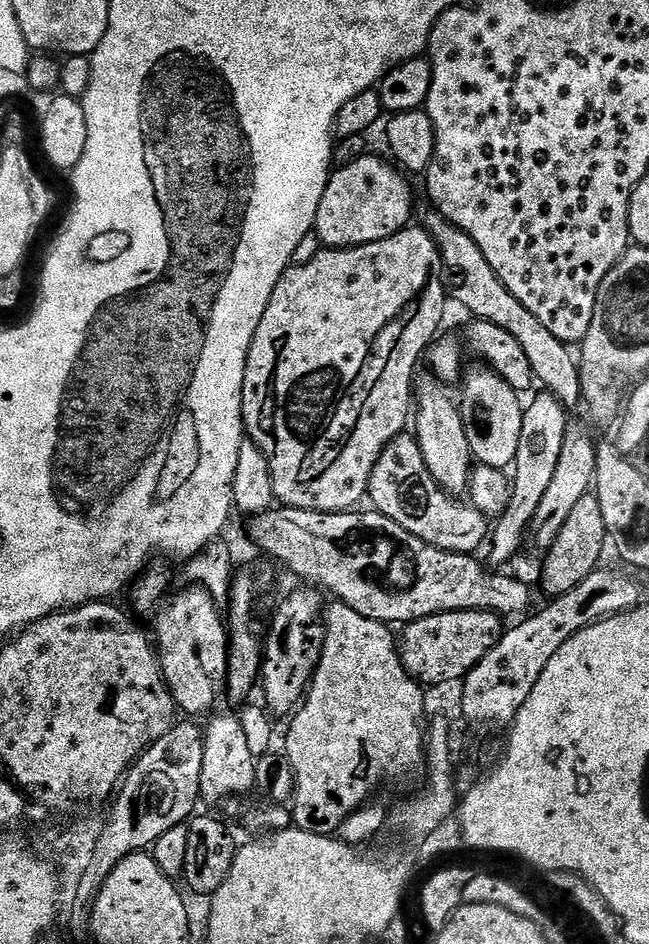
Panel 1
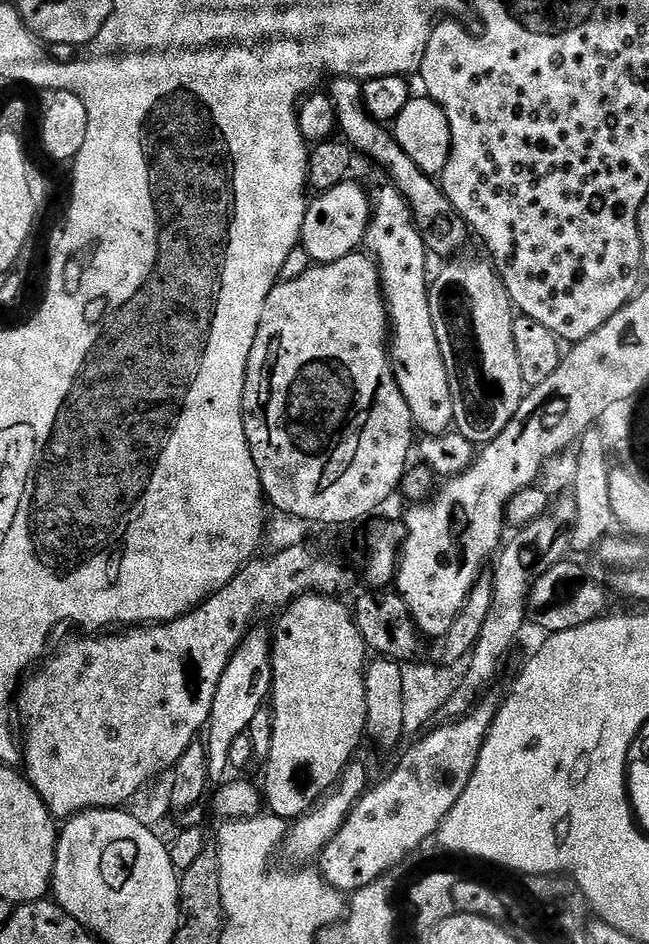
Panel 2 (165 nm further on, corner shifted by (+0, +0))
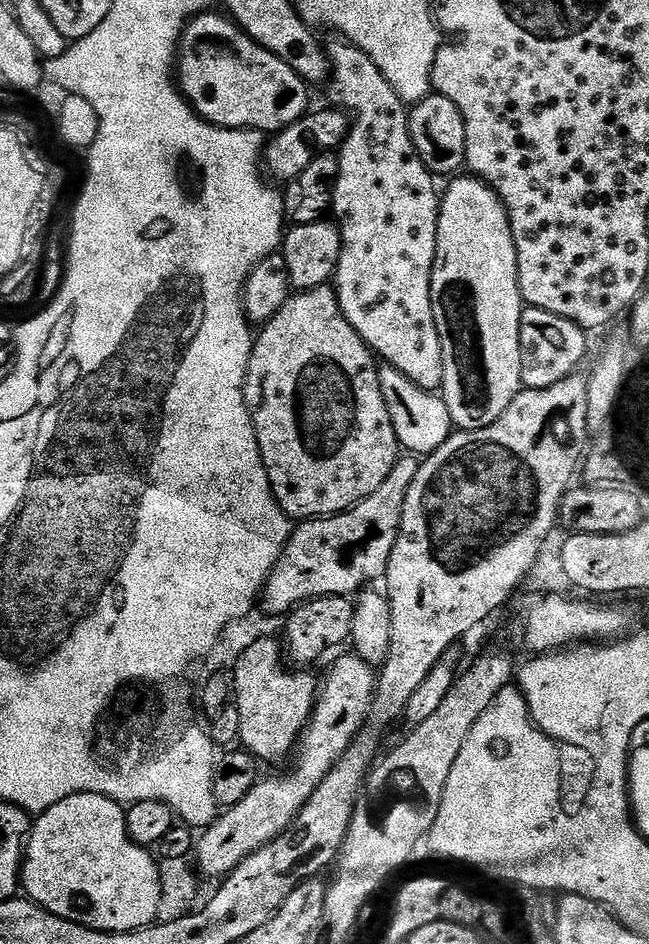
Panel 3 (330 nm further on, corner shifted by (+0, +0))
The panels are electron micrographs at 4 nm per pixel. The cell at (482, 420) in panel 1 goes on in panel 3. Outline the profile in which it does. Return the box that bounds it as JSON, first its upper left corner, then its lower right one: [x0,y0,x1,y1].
[430,174,526,432]

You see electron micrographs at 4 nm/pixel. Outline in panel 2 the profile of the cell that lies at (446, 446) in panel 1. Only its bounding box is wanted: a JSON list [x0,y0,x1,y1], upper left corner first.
[363,182,454,436]

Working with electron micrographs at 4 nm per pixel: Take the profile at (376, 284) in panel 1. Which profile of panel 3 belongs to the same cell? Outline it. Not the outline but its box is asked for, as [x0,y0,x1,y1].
[244,287,401,519]

